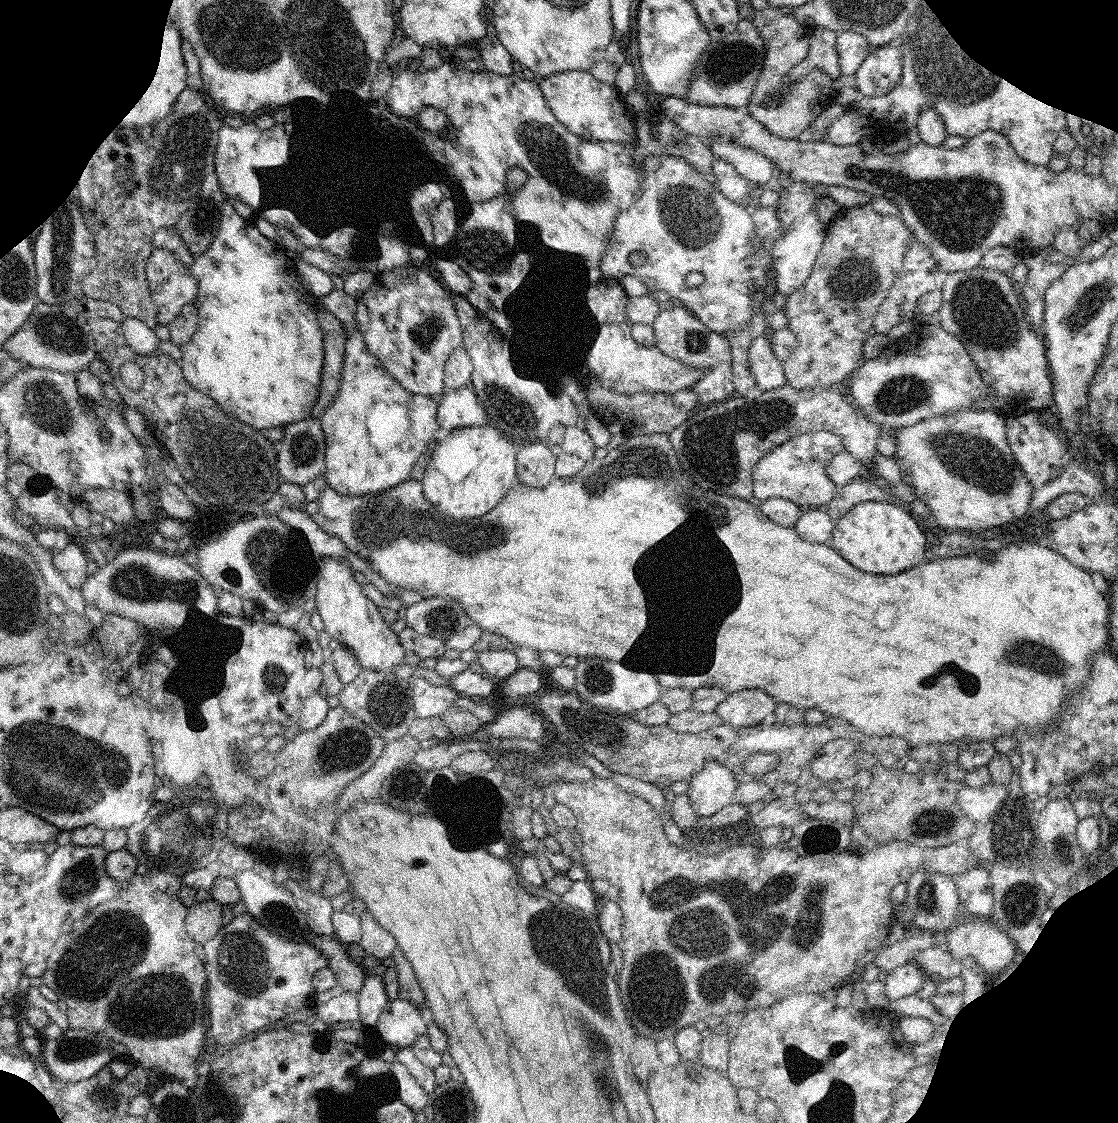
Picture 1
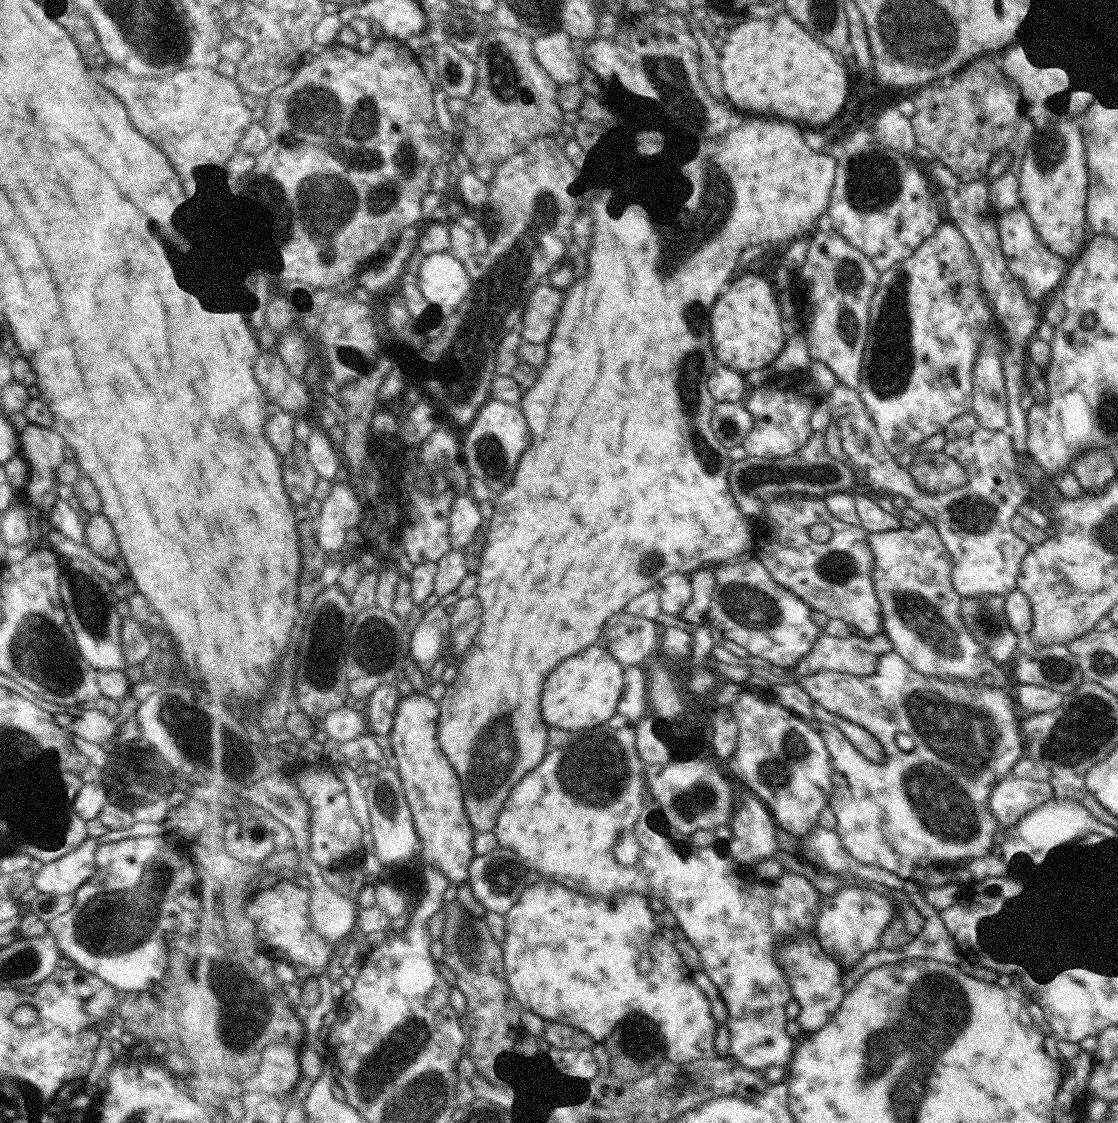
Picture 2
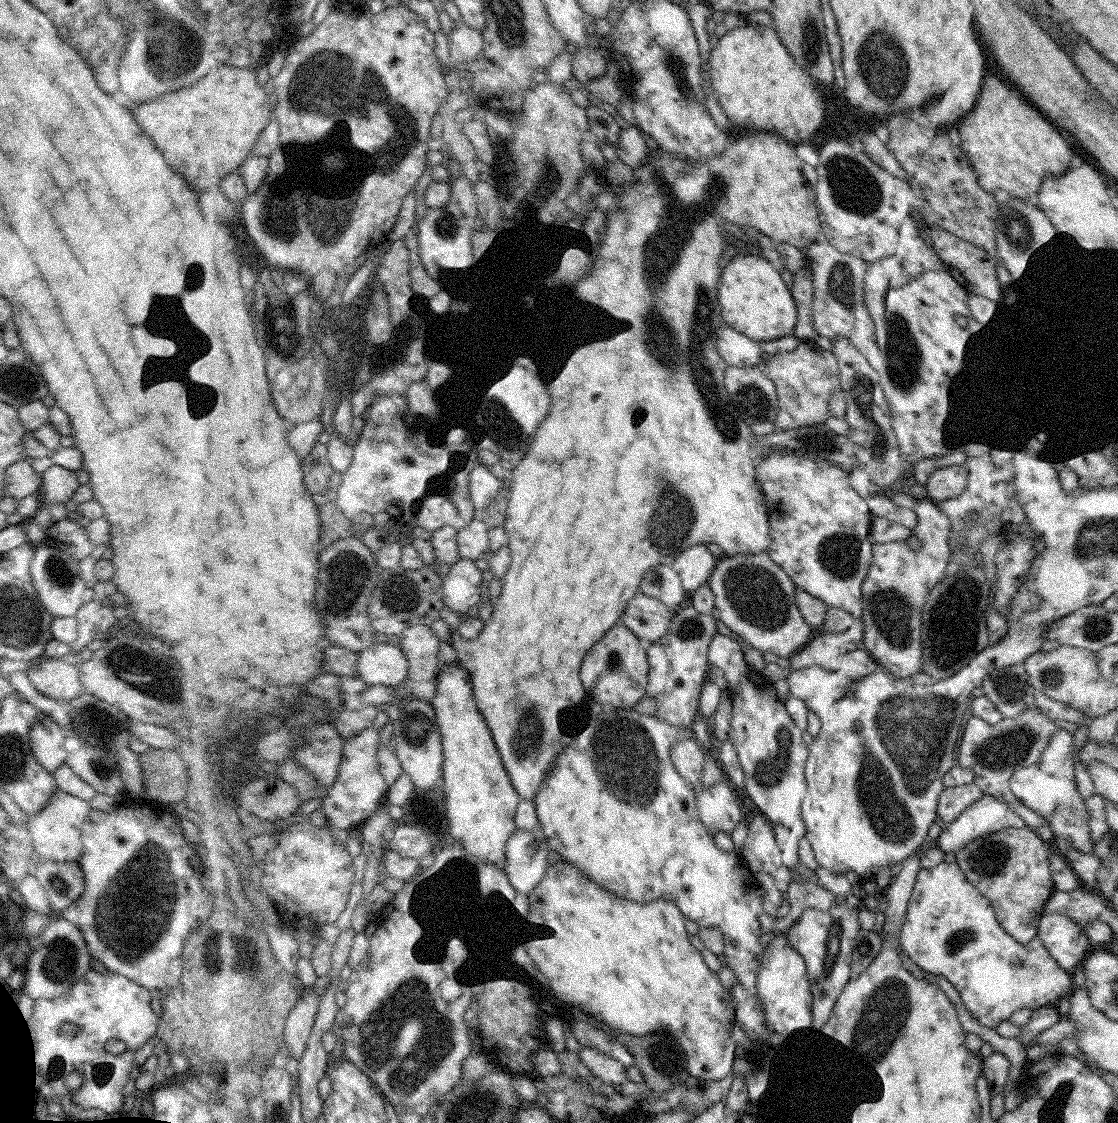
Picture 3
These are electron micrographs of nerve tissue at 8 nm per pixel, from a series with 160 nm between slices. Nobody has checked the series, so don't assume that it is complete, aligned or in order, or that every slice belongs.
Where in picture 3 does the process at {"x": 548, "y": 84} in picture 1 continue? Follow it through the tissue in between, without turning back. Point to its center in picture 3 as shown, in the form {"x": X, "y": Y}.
{"x": 951, "y": 801}

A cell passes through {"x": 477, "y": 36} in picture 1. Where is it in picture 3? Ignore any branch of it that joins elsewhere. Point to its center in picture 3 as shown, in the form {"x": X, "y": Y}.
{"x": 946, "y": 925}

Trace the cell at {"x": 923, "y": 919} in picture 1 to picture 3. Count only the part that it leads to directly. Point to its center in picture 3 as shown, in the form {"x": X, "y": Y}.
{"x": 465, "y": 44}

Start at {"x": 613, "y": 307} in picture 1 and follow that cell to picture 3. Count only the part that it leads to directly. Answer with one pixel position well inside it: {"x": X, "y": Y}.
{"x": 834, "y": 652}

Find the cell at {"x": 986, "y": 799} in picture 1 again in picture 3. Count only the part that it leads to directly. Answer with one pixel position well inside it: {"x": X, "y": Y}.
{"x": 564, "y": 10}

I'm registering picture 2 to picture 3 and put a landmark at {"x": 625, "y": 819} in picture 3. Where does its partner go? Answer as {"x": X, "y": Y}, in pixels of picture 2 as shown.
{"x": 593, "y": 831}

